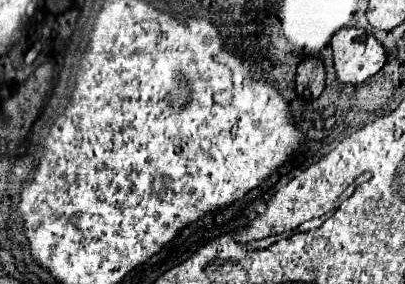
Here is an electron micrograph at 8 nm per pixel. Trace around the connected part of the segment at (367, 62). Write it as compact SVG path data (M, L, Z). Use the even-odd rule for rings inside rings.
M342 28L332 42L334 70L340 82L360 84L374 76L386 62L382 44L362 28Z

